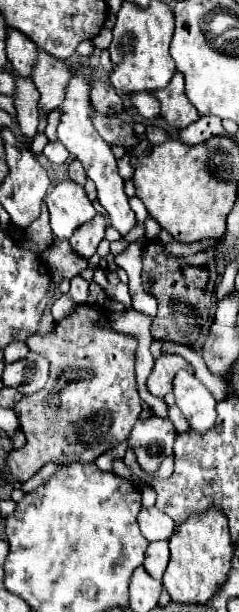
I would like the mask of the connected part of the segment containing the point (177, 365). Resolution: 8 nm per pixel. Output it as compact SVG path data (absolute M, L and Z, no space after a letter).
M161 355L155 361L155 367L151 375L147 377L147 391L151 391L155 397L165 397L173 389L173 377L179 369L187 369L193 373L191 365L181 355Z

